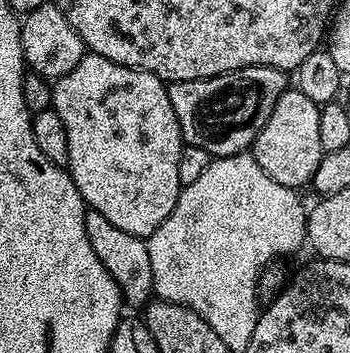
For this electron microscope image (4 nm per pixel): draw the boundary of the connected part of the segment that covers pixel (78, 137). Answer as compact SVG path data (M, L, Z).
M87 52L79 64L75 64L67 76L56 79L52 87L51 109L59 112L67 127L67 169L86 207L111 220L115 228L123 228L123 232L131 232L131 236L149 239L155 228L171 216L182 188L179 156L183 139L179 120L175 120L175 108L171 108L168 85L151 72L115 64L107 60L107 56Z

